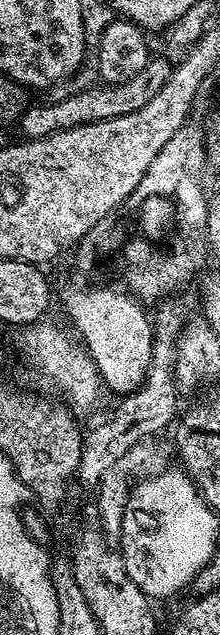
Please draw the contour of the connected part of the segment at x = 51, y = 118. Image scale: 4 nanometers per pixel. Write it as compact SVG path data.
M160 56L151 57L144 71L134 76L133 80L126 81L123 85L112 86L109 84L95 84L86 90L71 93L72 96L52 104L37 104L27 107L26 113L19 119L18 126L21 127L27 139L46 138L55 134L56 131L70 130L72 127L82 126L85 123L102 122L104 119L112 119L120 115L130 115L139 111L140 108L152 100L164 88L165 84L171 82L174 75L175 63Z

